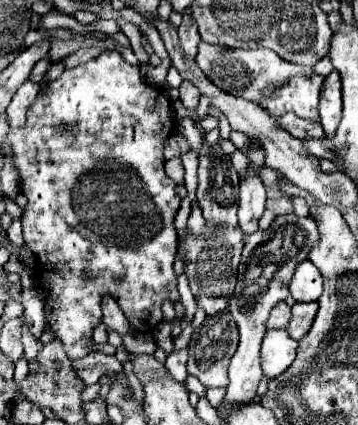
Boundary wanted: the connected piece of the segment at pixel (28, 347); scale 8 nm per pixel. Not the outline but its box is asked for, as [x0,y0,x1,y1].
[23,326,43,370]

